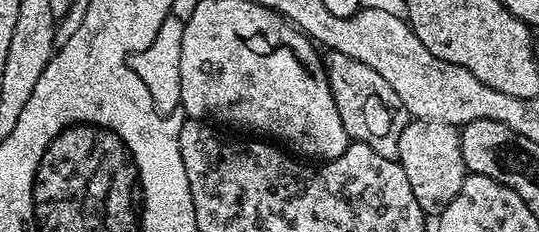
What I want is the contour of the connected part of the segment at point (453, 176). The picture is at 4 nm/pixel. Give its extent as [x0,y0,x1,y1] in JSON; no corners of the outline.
[399,119,467,215]

